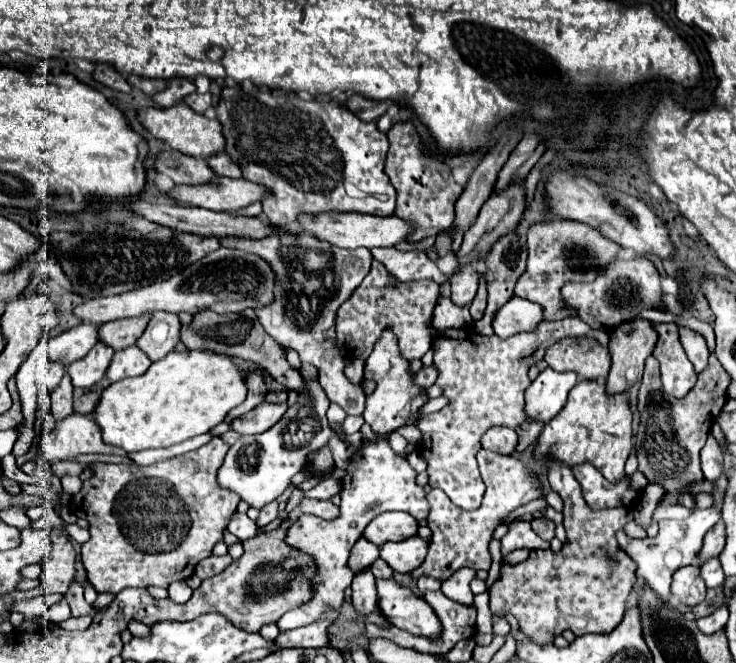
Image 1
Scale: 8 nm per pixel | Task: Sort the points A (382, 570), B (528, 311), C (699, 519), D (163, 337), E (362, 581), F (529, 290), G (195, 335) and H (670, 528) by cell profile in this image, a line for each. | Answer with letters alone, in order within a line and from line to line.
A
B
C H
D
E
F
G

